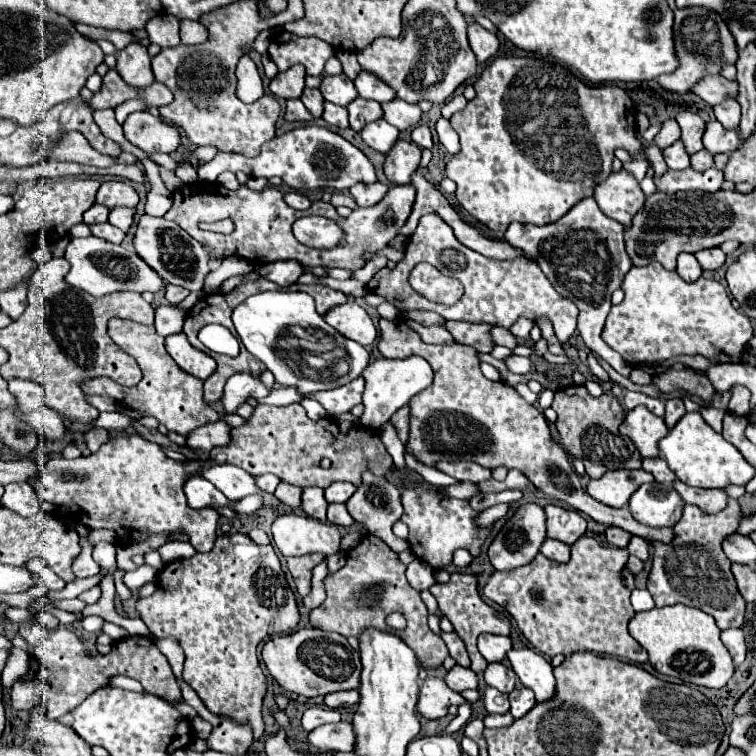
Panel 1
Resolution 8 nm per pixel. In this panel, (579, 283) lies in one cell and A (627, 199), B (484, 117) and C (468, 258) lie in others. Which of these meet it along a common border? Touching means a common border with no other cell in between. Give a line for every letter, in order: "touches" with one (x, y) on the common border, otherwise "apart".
A: touches (606, 214)
B: touches (545, 223)
C: touches (555, 289)

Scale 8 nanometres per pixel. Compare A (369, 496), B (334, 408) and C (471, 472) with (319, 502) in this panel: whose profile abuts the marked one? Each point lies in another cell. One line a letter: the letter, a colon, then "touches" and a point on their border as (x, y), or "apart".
A: apart
B: apart
C: apart

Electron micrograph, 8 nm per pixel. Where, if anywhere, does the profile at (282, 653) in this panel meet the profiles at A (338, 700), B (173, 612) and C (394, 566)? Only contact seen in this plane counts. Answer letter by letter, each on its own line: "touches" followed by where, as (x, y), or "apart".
A: touches (340, 690)
B: touches (283, 634)
C: touches (328, 631)

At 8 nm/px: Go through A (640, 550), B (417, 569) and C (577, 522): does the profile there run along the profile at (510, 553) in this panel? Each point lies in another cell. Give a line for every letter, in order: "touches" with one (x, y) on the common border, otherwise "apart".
A: apart
B: apart
C: touches (545, 522)

